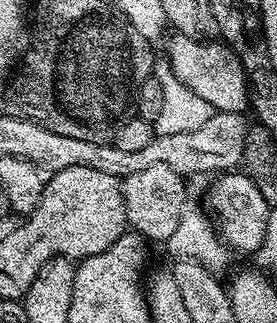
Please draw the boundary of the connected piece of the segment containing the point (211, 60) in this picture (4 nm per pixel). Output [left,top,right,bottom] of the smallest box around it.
[168,34,249,113]

